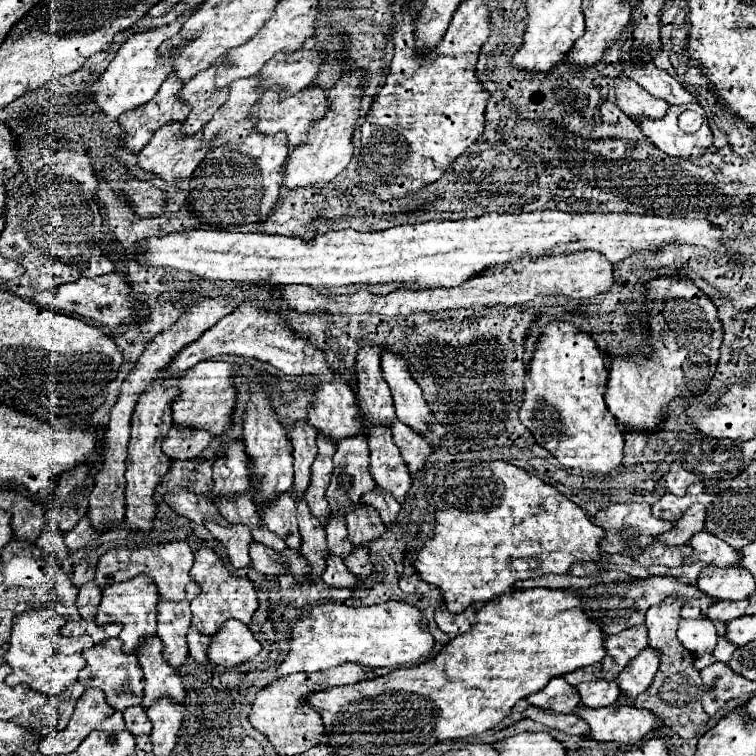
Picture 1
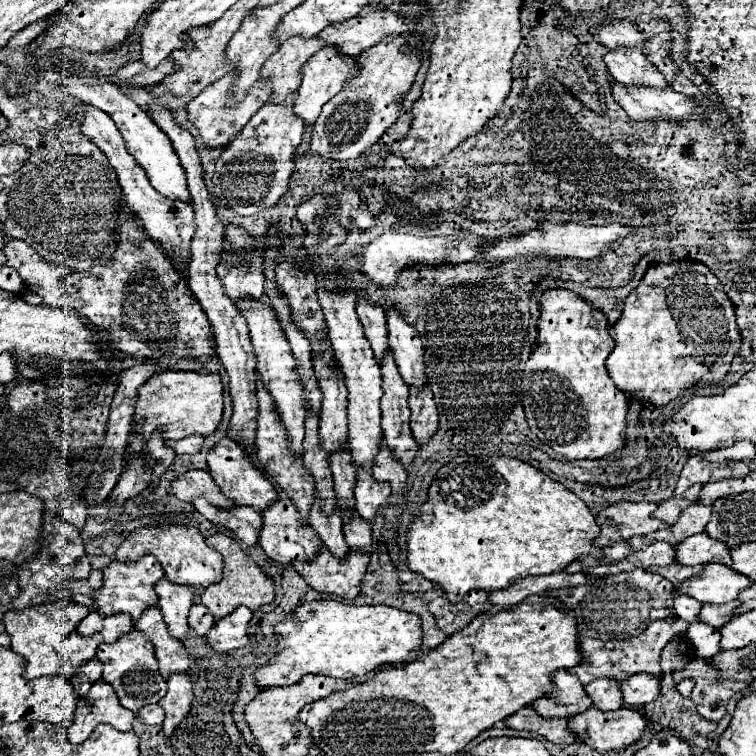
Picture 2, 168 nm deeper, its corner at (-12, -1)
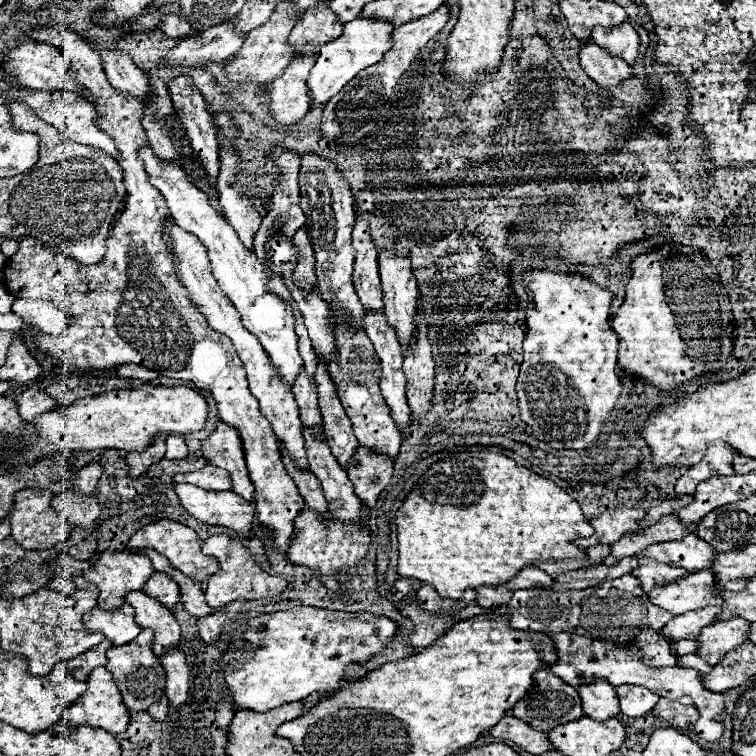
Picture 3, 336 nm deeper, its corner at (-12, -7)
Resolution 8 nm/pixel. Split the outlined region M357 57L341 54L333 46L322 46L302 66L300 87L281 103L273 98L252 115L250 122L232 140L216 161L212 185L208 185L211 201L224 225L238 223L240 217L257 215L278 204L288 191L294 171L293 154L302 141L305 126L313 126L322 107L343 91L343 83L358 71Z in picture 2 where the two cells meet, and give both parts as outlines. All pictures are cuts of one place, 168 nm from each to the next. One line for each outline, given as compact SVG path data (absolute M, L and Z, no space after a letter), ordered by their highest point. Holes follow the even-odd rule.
M322 46L302 66L300 87L297 88L296 101L293 104L294 114L297 118L303 119L307 126L313 126L316 119L319 119L324 104L343 91L343 83L349 77L353 77L358 68L357 57L341 54L340 50L333 46Z
M293 92L281 103L273 102L270 97L216 161L212 185L207 189L224 225L238 223L240 217L257 215L278 204L287 194L294 171L293 154L302 141L306 126L304 120L294 114L296 96L297 92Z

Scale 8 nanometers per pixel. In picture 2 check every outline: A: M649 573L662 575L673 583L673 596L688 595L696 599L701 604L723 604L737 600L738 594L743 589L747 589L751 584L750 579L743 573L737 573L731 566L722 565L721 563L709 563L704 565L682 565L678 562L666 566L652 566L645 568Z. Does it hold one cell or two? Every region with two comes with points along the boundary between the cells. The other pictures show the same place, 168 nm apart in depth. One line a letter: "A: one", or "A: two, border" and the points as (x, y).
A: two, border (705, 566), (698, 573), (673, 585)

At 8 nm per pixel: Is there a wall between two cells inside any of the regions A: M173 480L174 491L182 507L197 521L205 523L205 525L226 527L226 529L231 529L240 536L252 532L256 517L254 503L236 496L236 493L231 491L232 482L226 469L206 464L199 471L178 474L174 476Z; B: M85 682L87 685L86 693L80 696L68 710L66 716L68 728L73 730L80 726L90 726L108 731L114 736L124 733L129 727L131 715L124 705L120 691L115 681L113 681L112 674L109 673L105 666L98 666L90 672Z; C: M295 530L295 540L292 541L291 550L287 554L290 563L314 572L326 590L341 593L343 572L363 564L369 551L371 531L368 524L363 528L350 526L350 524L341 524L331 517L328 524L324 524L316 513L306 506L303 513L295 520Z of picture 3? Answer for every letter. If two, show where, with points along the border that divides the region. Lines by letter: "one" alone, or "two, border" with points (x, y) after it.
A: two, border (175, 484), (187, 482), (207, 490), (230, 490)
B: one
C: one

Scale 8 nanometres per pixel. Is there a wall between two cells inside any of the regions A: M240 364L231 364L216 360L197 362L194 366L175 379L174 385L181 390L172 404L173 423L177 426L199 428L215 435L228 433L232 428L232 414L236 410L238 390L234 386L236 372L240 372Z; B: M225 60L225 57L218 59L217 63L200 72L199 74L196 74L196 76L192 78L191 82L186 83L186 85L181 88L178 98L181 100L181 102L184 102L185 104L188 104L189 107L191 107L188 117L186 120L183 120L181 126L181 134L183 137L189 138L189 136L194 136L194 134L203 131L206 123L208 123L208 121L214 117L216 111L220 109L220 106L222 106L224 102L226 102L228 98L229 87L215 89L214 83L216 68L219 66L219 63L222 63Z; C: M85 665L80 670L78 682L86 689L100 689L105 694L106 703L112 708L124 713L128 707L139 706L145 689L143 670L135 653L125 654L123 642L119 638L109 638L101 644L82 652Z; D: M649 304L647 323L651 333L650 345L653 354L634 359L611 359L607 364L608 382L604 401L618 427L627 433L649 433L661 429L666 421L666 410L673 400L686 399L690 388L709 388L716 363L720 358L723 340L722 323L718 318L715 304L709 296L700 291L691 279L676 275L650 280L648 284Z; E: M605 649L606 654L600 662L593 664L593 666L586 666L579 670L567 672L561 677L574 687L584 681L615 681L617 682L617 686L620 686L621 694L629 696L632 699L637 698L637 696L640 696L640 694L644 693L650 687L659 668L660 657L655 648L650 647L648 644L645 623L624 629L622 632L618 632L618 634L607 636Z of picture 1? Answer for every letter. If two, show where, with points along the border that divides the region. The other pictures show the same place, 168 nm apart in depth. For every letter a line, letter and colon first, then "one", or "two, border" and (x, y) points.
A: one
B: one
C: one
D: one
E: two, border (649, 647), (644, 647), (618, 673), (614, 678), (615, 680)

